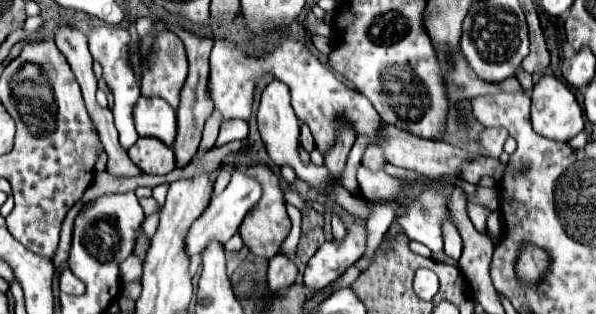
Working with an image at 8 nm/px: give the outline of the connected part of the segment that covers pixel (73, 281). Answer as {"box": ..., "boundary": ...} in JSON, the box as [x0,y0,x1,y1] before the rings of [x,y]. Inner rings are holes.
{"box":[59,268,85,294],"boundary":[[[69,268],[63,270],[61,280],[59,280],[59,288],[61,288],[61,292],[67,292],[67,294],[83,294],[85,292],[85,284]]]}

